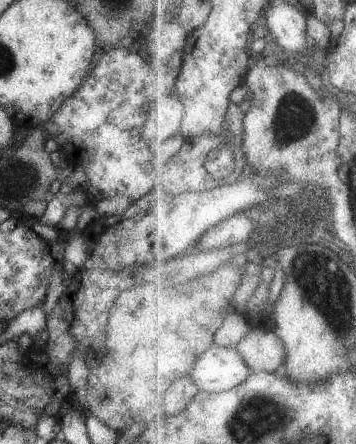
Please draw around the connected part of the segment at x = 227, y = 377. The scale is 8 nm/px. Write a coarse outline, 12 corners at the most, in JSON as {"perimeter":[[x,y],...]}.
{"perimeter":[[216,344],[192,376],[202,391],[229,391],[254,373],[238,347]]}

